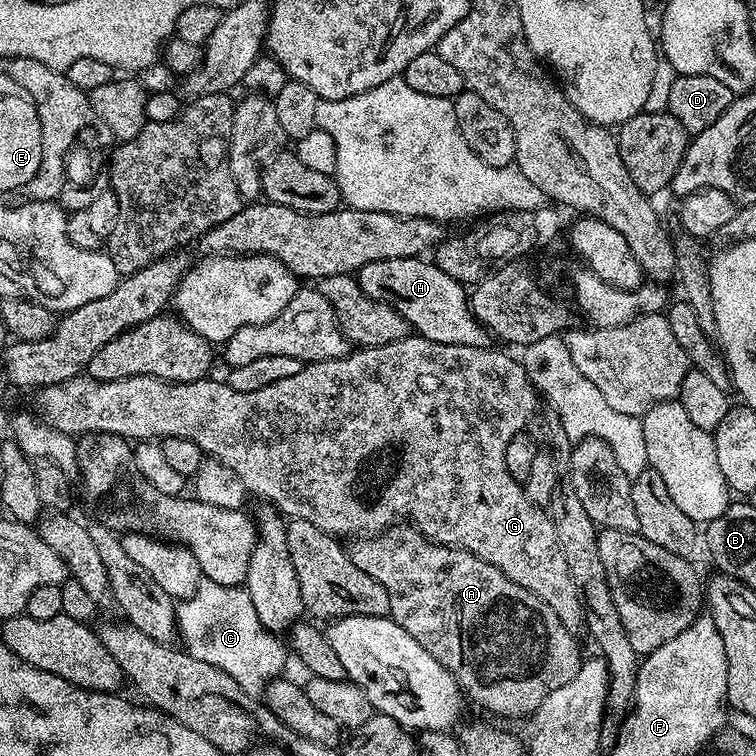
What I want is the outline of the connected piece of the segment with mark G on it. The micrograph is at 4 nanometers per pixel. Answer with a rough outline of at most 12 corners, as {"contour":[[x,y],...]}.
{"contour":[[410,334],[262,390],[87,374],[57,432],[190,438],[288,520],[407,522],[584,602],[506,470],[523,363]]}

